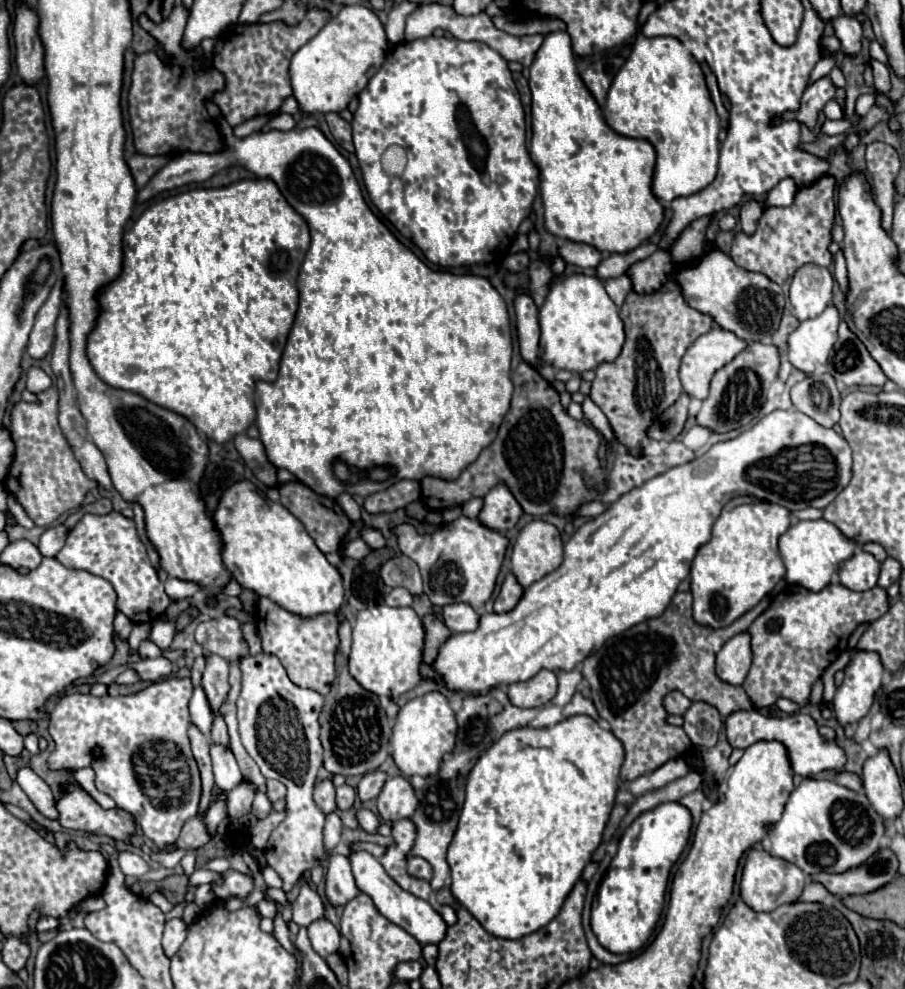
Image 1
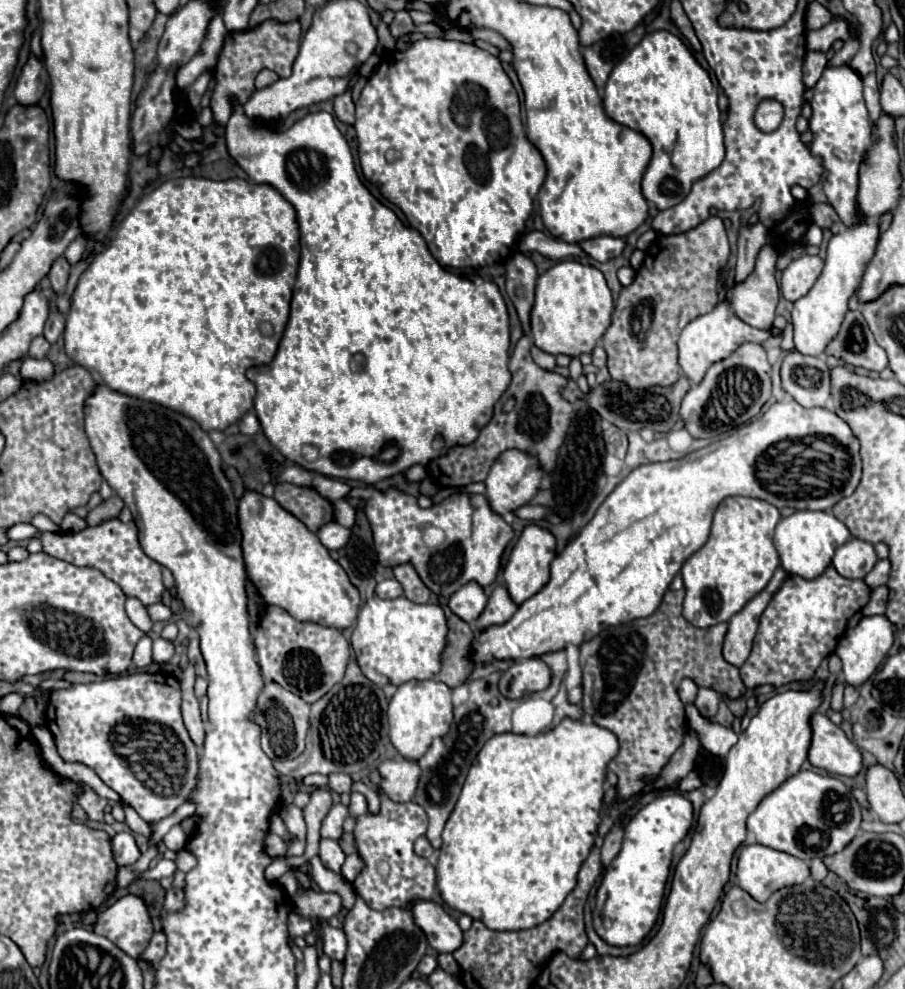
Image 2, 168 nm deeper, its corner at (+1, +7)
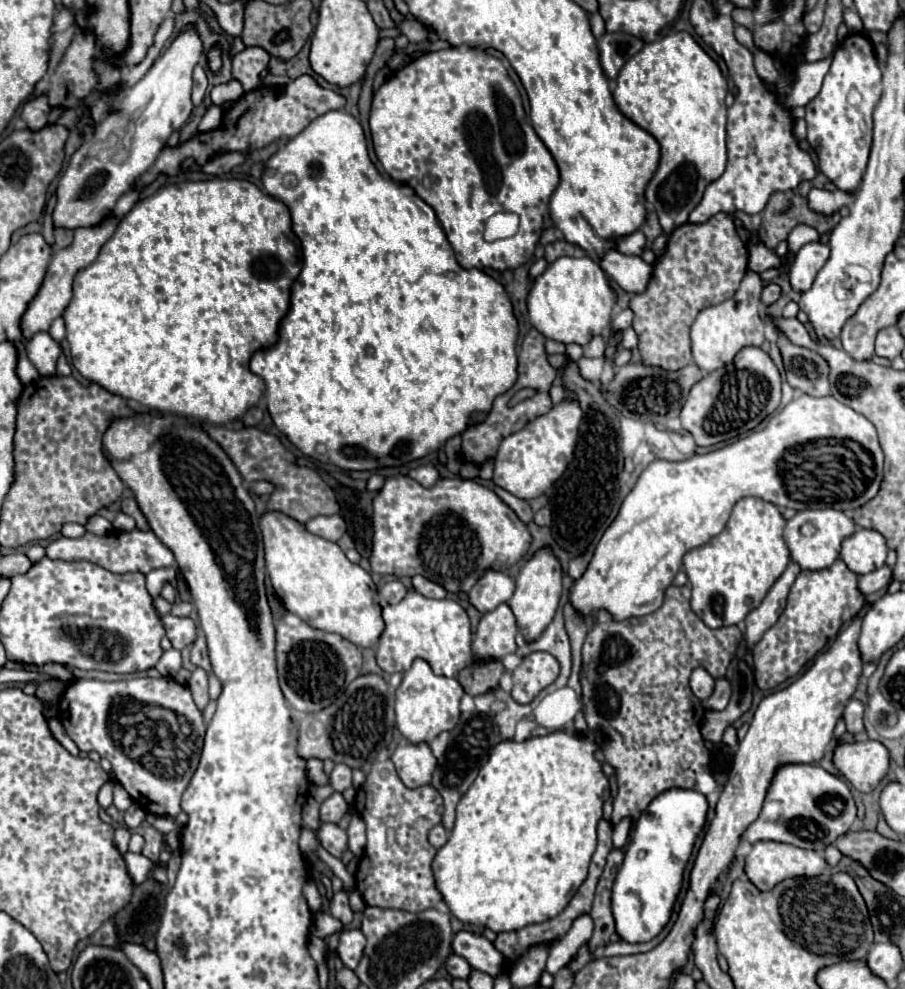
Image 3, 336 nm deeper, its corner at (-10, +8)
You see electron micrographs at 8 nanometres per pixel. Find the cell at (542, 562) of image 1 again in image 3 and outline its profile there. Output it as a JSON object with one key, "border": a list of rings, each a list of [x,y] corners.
{"border":[[[549,546],[537,550],[533,558],[527,560],[527,564],[521,568],[521,572],[515,578],[515,592],[509,600],[509,606],[517,618],[519,630],[525,640],[537,640],[539,634],[551,624],[555,610],[559,606],[563,594],[563,572],[561,572],[561,562],[553,554]]]}

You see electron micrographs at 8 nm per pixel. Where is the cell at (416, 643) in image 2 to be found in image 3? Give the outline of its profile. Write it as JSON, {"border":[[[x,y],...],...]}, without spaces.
{"border":[[[409,590],[399,604],[387,604],[383,608],[383,620],[385,630],[377,640],[375,660],[387,674],[407,672],[417,658],[423,658],[435,674],[453,678],[467,666],[467,658],[471,658],[469,618],[455,600],[433,600]]]}

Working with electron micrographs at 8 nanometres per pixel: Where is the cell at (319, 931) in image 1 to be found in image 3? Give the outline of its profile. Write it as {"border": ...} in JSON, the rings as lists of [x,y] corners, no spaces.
{"border":[[[343,930],[341,932],[337,954],[347,968],[351,968],[351,970],[357,968],[363,948],[365,948],[365,936],[361,934],[361,930]]]}

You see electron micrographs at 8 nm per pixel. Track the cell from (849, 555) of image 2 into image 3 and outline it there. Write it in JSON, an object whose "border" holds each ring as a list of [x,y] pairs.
{"border":[[[857,530],[851,538],[843,540],[841,560],[855,574],[867,574],[885,564],[887,544],[885,538],[875,530]]]}

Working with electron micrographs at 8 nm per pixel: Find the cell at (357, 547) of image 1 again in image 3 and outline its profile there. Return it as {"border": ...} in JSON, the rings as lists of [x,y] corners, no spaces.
{"border":[[[335,514],[335,516],[317,516],[311,522],[307,522],[305,528],[311,534],[317,534],[317,536],[321,536],[325,540],[331,540],[331,542],[339,542],[339,538],[347,532],[347,524],[345,524],[343,516],[339,516],[339,514]]]}

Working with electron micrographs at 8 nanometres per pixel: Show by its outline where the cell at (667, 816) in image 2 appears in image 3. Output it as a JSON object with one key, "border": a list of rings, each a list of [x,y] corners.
{"border":[[[667,790],[653,798],[639,816],[629,838],[623,866],[613,884],[613,918],[617,934],[625,942],[653,940],[671,918],[675,898],[681,890],[683,870],[693,852],[697,834],[707,818],[707,800],[695,790]]]}

